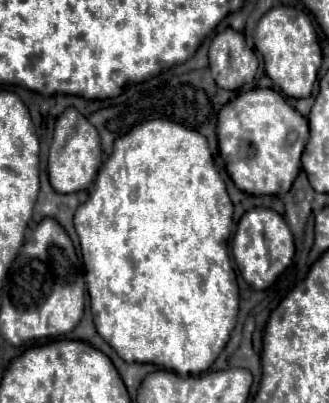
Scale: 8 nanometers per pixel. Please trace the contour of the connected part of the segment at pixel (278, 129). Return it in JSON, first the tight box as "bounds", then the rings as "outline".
{"bounds":[218,88,308,196],"outline":[[[256,88],[238,94],[218,114],[218,148],[234,184],[252,196],[282,196],[300,172],[300,156],[308,142],[308,120],[278,92]]]}

